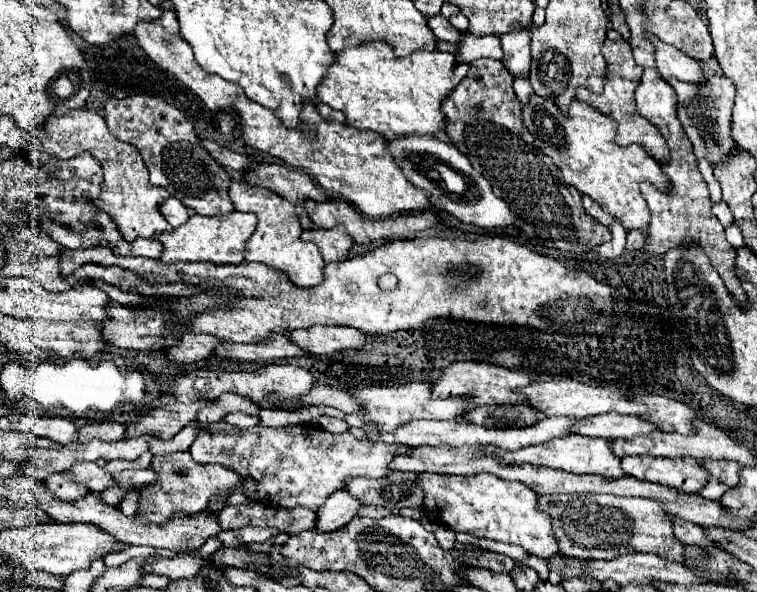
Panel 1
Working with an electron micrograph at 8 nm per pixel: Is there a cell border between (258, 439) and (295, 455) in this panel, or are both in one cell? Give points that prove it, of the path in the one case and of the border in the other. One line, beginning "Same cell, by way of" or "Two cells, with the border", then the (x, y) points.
Same cell, by way of (265, 437)

